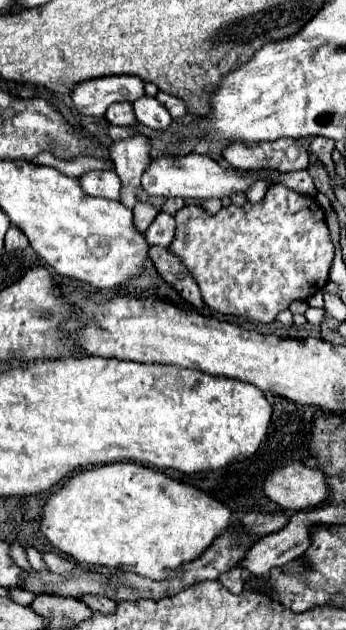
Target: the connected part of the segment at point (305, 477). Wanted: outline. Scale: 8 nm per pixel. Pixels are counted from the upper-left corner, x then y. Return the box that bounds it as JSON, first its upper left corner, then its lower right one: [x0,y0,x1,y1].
[264,462,326,510]

